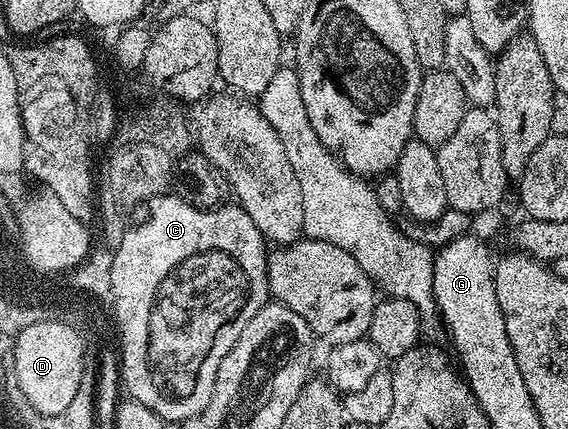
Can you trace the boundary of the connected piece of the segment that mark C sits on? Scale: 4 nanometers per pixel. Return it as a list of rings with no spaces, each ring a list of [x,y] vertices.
[[[158,196],[148,203],[149,215],[144,215],[145,222],[145,315],[151,316],[153,302],[157,299],[157,290],[163,284],[163,280],[179,265],[187,256],[203,254],[210,250],[222,250],[241,263],[243,272],[249,281],[249,287],[254,296],[269,294],[269,254],[265,245],[267,239],[259,228],[255,228],[255,220],[247,216],[244,206],[240,204],[222,204],[216,208],[198,208],[194,203],[184,197],[169,198],[170,196]]]

